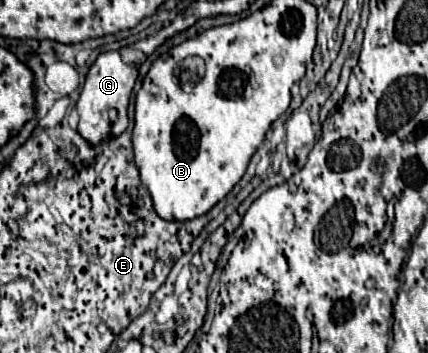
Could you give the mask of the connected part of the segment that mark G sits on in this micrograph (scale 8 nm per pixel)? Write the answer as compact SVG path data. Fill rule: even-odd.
M117 50L103 52L97 56L97 60L91 64L87 72L87 78L77 102L77 112L79 112L77 130L85 140L89 140L91 144L99 144L101 140L109 136L117 136L127 128L127 106L129 106L135 80L137 80L137 68L131 64L125 64Z

